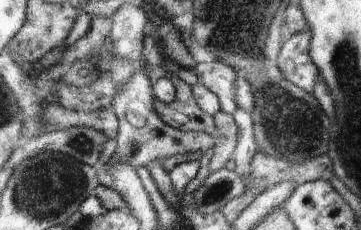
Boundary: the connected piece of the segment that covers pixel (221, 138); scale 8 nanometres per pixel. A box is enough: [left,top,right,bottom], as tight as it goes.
[209,109,239,171]

